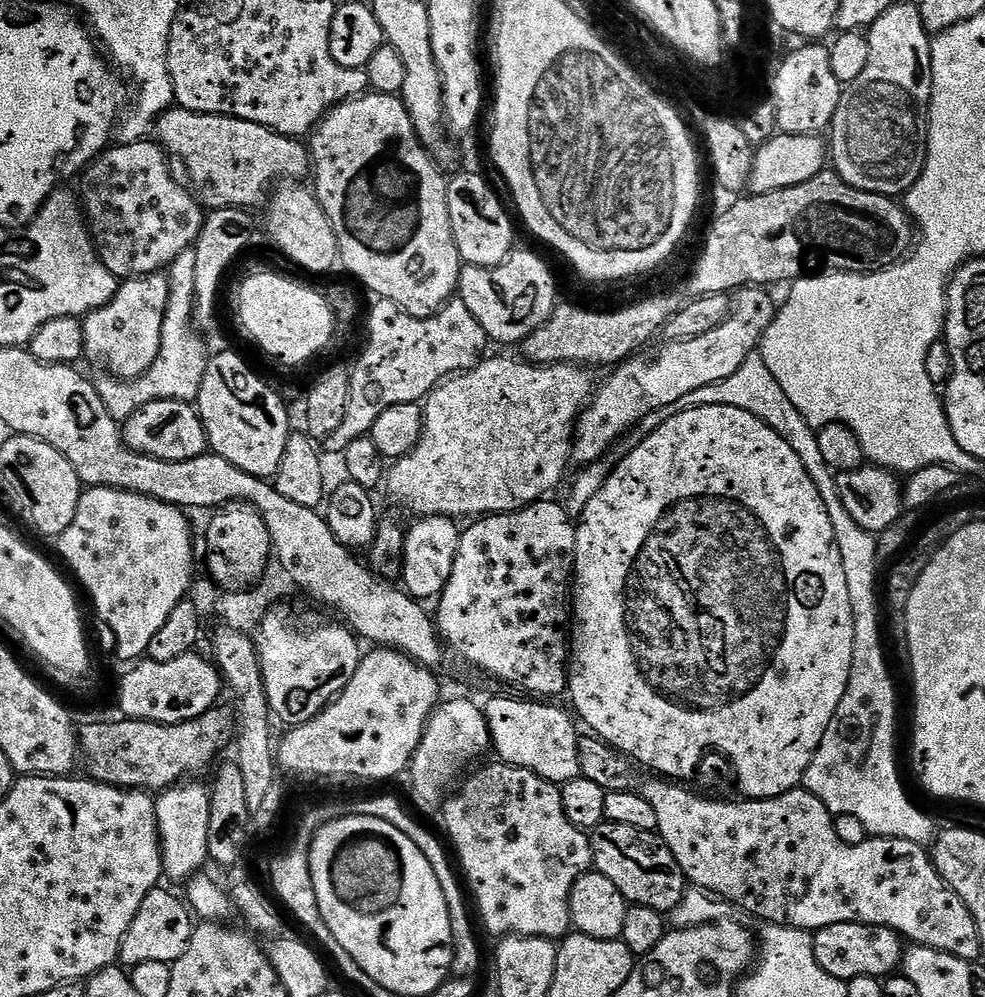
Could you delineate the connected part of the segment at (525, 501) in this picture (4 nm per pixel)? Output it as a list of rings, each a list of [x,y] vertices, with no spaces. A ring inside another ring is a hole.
[[[496,356],[493,360],[484,358],[477,363],[475,368],[468,369],[453,375],[451,378],[439,384],[435,390],[423,401],[424,429],[418,446],[414,446],[412,452],[407,452],[403,458],[395,461],[386,472],[386,489],[392,495],[396,504],[401,504],[408,512],[413,512],[413,517],[426,516],[472,516],[468,518],[480,518],[485,514],[499,514],[501,512],[519,512],[527,508],[529,504],[535,504],[543,500],[564,480],[564,471],[568,468],[568,460],[573,459],[572,441],[576,420],[584,411],[589,400],[594,395],[594,383],[587,367],[579,364],[533,364],[523,358],[511,360],[508,356]]]

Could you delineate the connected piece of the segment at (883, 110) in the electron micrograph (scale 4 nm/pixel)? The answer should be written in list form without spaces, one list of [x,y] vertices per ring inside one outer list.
[[[919,3],[890,6],[866,32],[870,62],[854,82],[841,91],[838,110],[832,119],[830,160],[834,171],[850,186],[879,196],[903,197],[918,182],[928,157],[928,114],[932,102],[932,40],[924,28]]]

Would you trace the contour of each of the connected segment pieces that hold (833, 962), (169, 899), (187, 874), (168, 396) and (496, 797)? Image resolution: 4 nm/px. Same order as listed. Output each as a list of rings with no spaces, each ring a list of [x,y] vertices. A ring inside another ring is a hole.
[[[835,924],[815,929],[814,958],[818,958],[818,966],[826,970],[826,974],[834,974],[834,978],[850,981],[859,976],[875,976],[887,978],[901,967],[906,951],[905,941],[892,928],[877,924]]]
[[[157,886],[146,894],[142,906],[138,906],[138,914],[134,914],[134,922],[130,922],[130,930],[126,930],[126,938],[122,938],[120,947],[121,965],[129,969],[142,966],[142,962],[166,962],[173,964],[182,954],[186,954],[186,946],[190,946],[190,938],[194,927],[194,916],[187,903],[180,900],[164,886]]]
[[[181,782],[164,789],[155,797],[156,829],[160,835],[160,857],[164,863],[163,875],[172,880],[187,882],[201,871],[208,859],[208,831],[210,830],[211,791],[200,784]]]
[[[189,250],[178,254],[178,258],[167,269],[170,298],[162,322],[162,342],[154,366],[150,366],[150,370],[146,370],[140,376],[117,378],[111,374],[104,374],[101,375],[101,380],[95,381],[96,389],[106,406],[106,410],[118,422],[128,420],[130,414],[134,414],[139,408],[155,400],[187,400],[192,402],[200,394],[202,378],[208,369],[210,351],[208,352],[207,346],[204,345],[203,338],[196,336],[197,329],[194,327],[195,265],[195,251]]]
[[[495,763],[478,769],[453,796],[451,793],[443,801],[444,824],[452,839],[455,859],[458,864],[460,859],[463,879],[470,892],[472,887],[476,895],[474,908],[479,923],[484,923],[496,938],[541,936],[553,942],[559,941],[569,935],[572,928],[570,894],[574,882],[578,882],[581,874],[593,867],[592,841],[585,829],[574,826],[574,822],[566,818],[562,794],[557,785],[538,778],[538,774],[525,768]]]

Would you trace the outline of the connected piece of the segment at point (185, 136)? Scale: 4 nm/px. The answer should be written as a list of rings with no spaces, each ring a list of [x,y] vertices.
[[[173,106],[160,115],[156,122],[154,136],[169,157],[177,156],[184,163],[184,168],[188,171],[187,183],[191,191],[201,205],[208,210],[214,208],[255,209],[255,204],[262,203],[263,205],[269,199],[273,189],[281,182],[303,181],[300,179],[304,175],[307,177],[310,172],[310,152],[305,145],[304,148],[300,145],[303,143],[299,139],[283,136],[266,126],[258,126],[258,122],[246,122],[242,118],[202,114]]]

